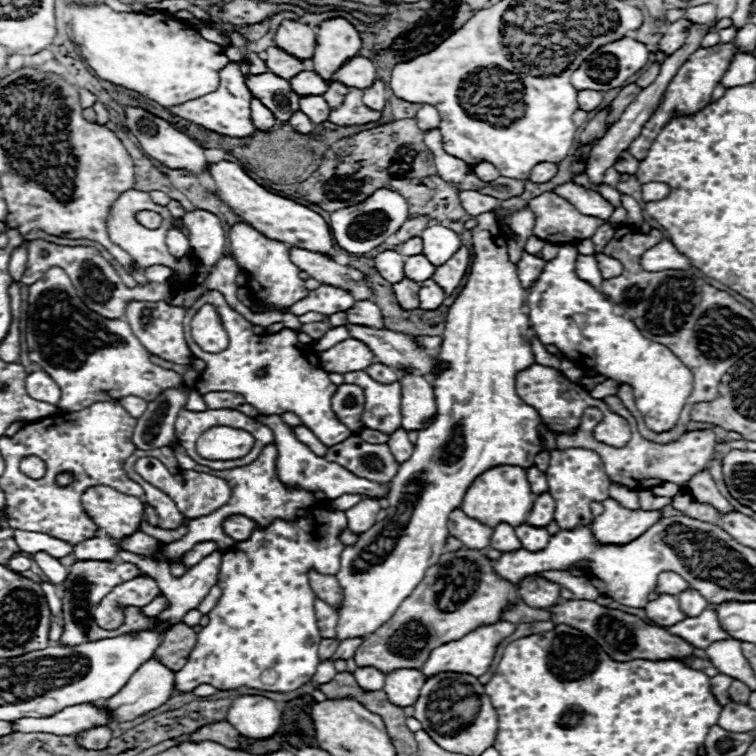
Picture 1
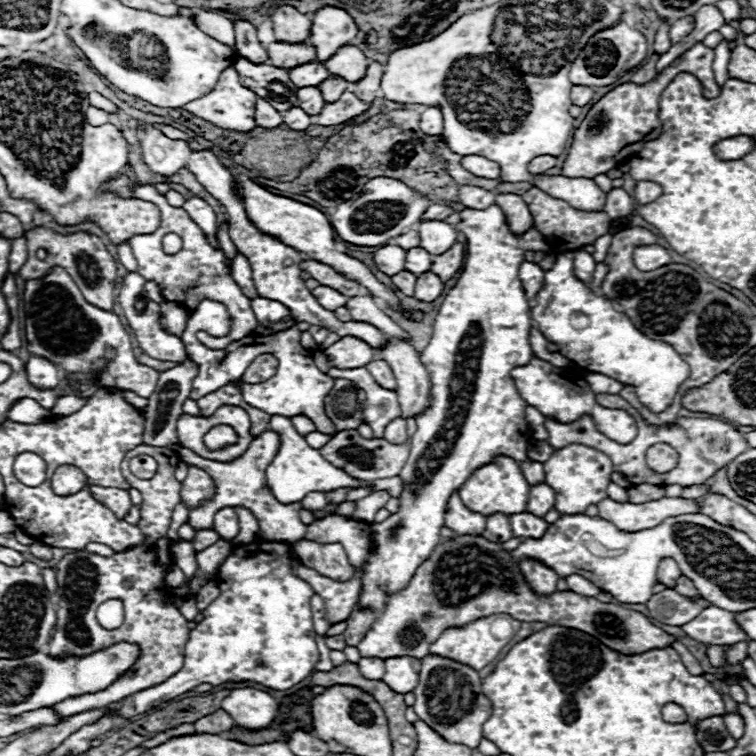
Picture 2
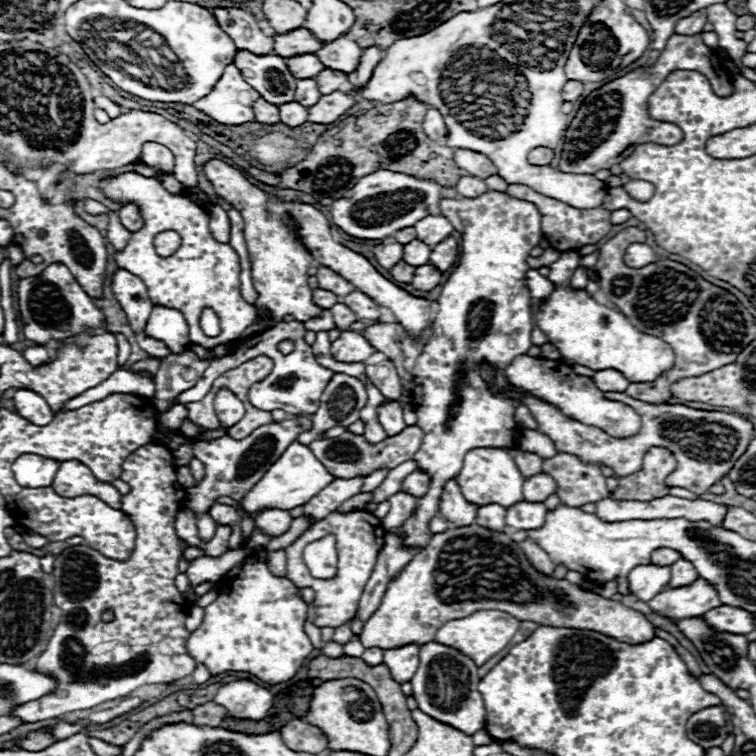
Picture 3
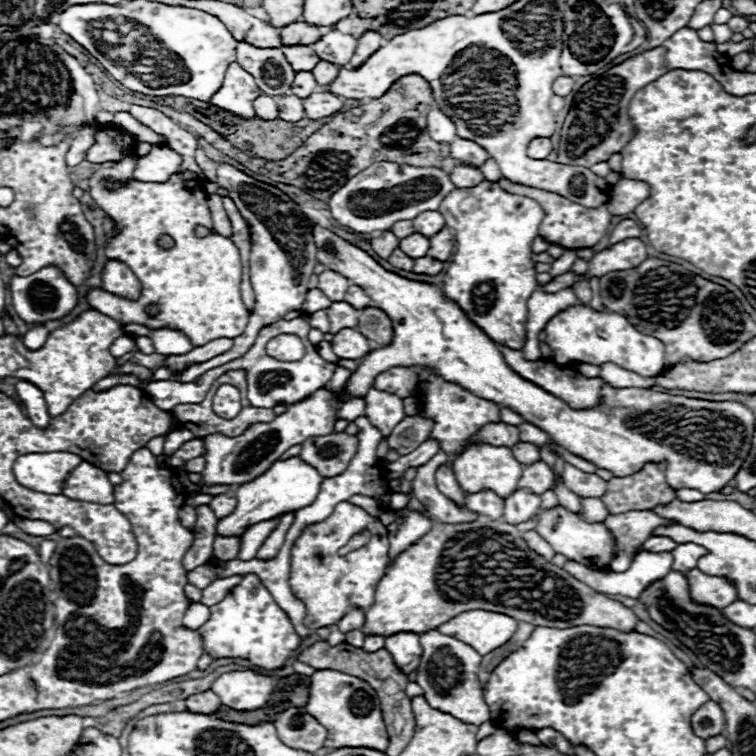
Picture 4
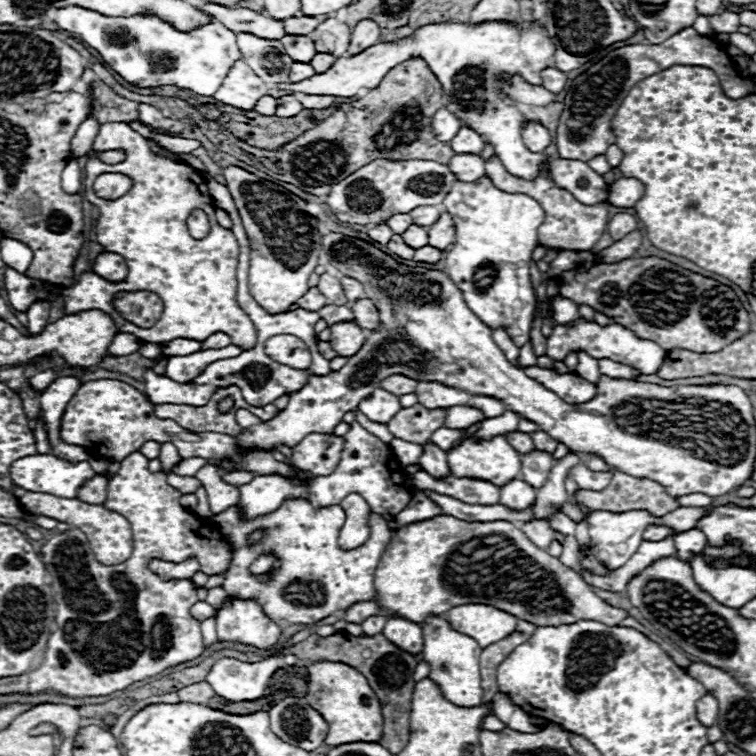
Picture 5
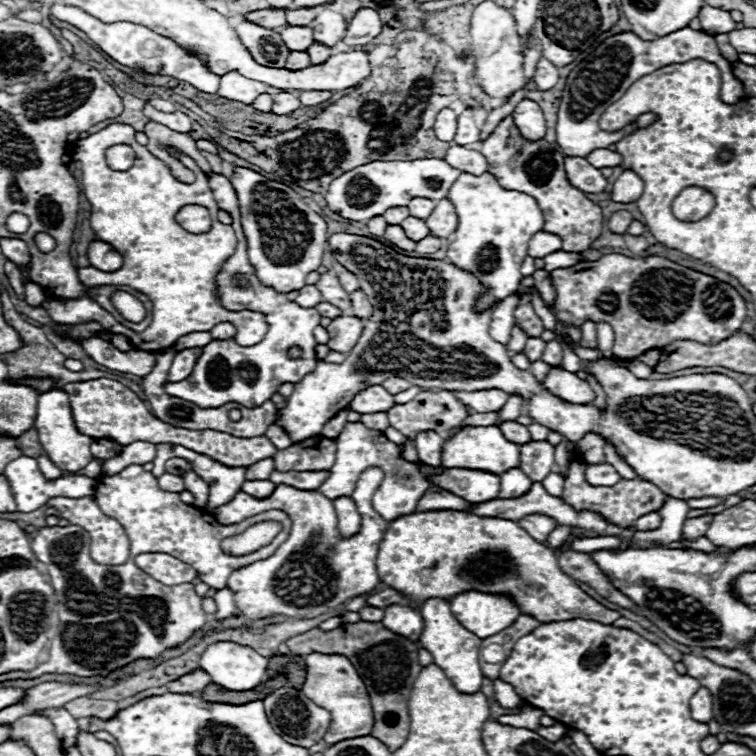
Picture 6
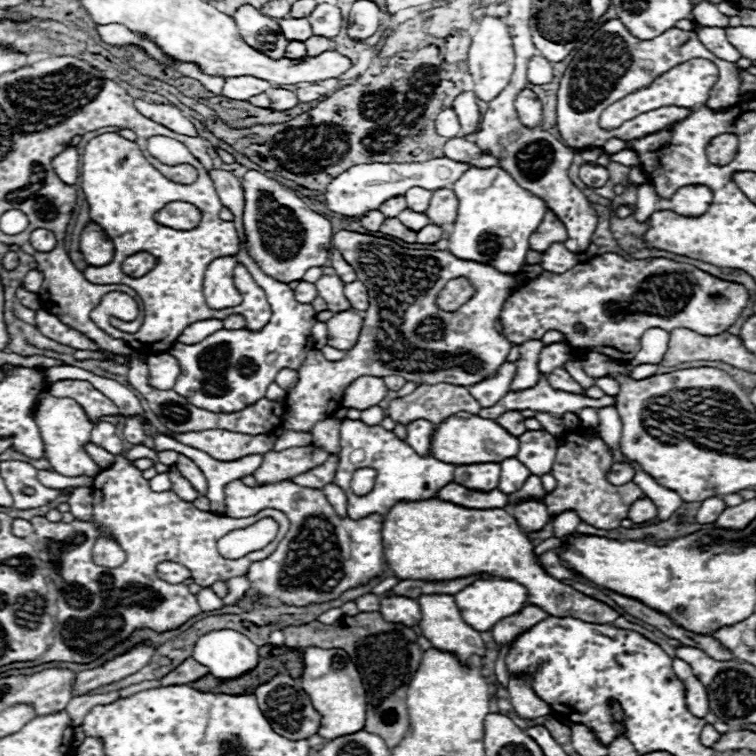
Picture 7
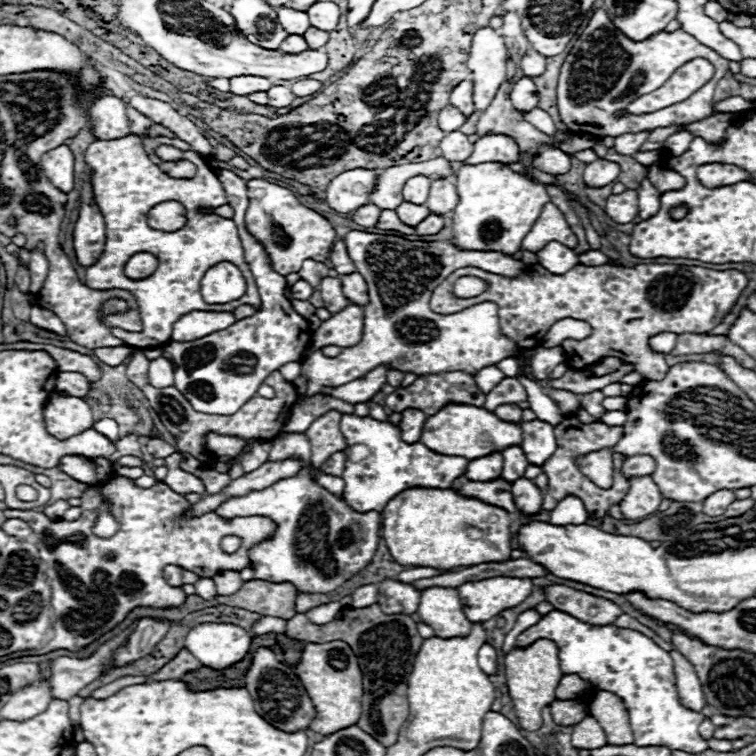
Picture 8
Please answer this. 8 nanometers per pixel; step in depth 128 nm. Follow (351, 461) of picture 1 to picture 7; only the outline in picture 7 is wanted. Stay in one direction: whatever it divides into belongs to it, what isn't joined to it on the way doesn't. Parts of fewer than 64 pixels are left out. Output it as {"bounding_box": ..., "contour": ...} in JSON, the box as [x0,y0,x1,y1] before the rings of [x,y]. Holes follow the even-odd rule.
{"bounding_box":[252,384,480,484],"contour":[[[418,384],[412,394],[392,400],[388,408],[388,416],[404,426],[414,420],[428,420],[438,426],[458,412],[478,414],[480,404],[470,396],[468,388],[452,384]],[[314,446],[268,452],[262,460],[262,466],[252,476],[258,480],[258,484],[274,484],[280,480],[290,480],[292,476],[304,474],[316,468],[318,464],[324,464],[328,456],[330,456],[328,452],[322,452],[322,448]]]}

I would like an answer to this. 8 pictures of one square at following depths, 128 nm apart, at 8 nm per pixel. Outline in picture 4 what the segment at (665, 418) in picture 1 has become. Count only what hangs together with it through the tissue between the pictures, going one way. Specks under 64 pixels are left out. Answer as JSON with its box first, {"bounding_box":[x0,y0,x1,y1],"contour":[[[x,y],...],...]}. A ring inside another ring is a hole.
{"bounding_box":[544,250,666,376],"contour":[[[566,250],[560,258],[556,258],[556,260],[552,262],[552,268],[550,268],[548,274],[550,274],[550,276],[560,276],[560,274],[564,274],[564,272],[570,272],[576,258],[578,258],[578,256],[576,256],[574,250]],[[578,302],[558,312],[554,318],[550,318],[548,324],[544,326],[544,332],[546,332],[546,344],[552,348],[554,362],[558,364],[586,362],[602,366],[606,362],[612,362],[640,376],[656,376],[662,372],[664,366],[666,356],[664,344],[654,336],[640,334],[622,314],[616,312],[598,312]]]}

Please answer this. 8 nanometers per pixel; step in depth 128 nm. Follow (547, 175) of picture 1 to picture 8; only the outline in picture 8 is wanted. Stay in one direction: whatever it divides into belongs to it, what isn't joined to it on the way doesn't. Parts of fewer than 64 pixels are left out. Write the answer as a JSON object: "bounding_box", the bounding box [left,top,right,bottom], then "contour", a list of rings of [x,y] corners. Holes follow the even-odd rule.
{"bounding_box":[510,78,538,112],"contour":[[[522,78],[514,84],[512,92],[510,92],[510,98],[512,98],[512,104],[514,108],[518,108],[520,112],[530,112],[538,106],[538,92],[536,92],[536,86],[530,78]]]}

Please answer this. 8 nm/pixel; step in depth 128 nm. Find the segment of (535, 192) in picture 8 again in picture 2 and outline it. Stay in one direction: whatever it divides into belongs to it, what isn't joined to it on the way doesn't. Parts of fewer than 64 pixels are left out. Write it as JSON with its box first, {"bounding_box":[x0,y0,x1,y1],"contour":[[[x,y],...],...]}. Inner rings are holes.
{"bounding_box":[358,204,548,612],"contour":[[[430,204],[430,208],[422,214],[422,220],[446,220],[452,210],[446,204]],[[496,204],[486,210],[466,208],[460,214],[462,224],[458,224],[458,228],[464,232],[470,252],[466,252],[464,268],[456,286],[446,294],[440,306],[434,322],[434,334],[420,354],[420,362],[428,370],[432,382],[432,408],[416,418],[418,432],[410,440],[410,456],[400,472],[404,486],[402,494],[398,496],[398,512],[390,514],[384,522],[370,524],[374,546],[366,558],[364,574],[360,578],[362,588],[358,596],[358,606],[374,612],[382,612],[386,608],[388,596],[400,592],[402,588],[406,588],[406,584],[410,584],[418,564],[422,564],[422,560],[426,560],[426,556],[430,556],[430,552],[434,552],[434,548],[438,546],[440,530],[444,526],[446,504],[452,492],[456,492],[474,470],[488,464],[496,456],[508,456],[516,462],[528,458],[528,444],[532,438],[528,434],[530,426],[524,416],[528,404],[520,398],[514,380],[510,378],[512,368],[528,364],[534,358],[528,342],[528,334],[532,328],[530,306],[518,278],[518,268],[524,260],[526,250],[548,250],[548,244],[536,228],[528,230],[520,238],[510,234],[504,214]]]}

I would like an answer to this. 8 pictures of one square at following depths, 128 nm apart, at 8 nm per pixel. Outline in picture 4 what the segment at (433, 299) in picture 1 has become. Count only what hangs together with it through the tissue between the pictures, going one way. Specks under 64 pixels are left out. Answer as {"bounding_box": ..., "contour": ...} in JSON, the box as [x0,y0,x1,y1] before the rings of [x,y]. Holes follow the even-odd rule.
{"bounding_box":[412,256,444,276],"contour":[[[424,256],[424,258],[414,260],[414,268],[412,268],[412,272],[414,272],[414,274],[434,276],[434,274],[442,272],[442,268],[444,268],[444,264],[442,264],[440,260],[434,260],[434,258],[430,258],[430,256]]]}

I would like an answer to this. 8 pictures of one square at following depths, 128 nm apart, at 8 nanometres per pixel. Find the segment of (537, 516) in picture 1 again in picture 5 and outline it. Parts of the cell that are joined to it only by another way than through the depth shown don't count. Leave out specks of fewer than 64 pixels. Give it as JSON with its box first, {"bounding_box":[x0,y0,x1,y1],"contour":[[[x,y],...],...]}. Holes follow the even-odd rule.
{"bounding_box":[520,452,554,488],"contour":[[[530,452],[530,454],[524,454],[522,456],[522,472],[520,472],[520,478],[526,480],[532,488],[542,488],[548,480],[548,474],[550,474],[550,468],[552,468],[552,462],[554,458],[546,452]]]}

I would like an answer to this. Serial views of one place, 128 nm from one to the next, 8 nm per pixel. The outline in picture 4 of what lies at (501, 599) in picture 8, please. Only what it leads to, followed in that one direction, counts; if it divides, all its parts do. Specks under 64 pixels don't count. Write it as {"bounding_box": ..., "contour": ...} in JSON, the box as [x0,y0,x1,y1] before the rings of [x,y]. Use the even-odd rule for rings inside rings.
{"bounding_box":[438,610,518,656],"contour":[[[468,610],[454,616],[438,630],[446,632],[446,636],[454,636],[456,640],[470,644],[480,656],[484,656],[506,644],[516,632],[516,626],[518,622],[506,614],[488,610]]]}

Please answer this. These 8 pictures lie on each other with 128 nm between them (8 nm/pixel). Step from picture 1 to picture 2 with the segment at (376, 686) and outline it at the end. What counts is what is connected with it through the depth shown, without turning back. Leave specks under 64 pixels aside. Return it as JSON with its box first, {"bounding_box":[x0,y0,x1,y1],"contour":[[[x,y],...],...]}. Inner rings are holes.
{"bounding_box":[358,658,384,680],"contour":[[[360,658],[358,668],[360,668],[362,676],[366,676],[368,680],[382,680],[384,678],[384,660]]]}

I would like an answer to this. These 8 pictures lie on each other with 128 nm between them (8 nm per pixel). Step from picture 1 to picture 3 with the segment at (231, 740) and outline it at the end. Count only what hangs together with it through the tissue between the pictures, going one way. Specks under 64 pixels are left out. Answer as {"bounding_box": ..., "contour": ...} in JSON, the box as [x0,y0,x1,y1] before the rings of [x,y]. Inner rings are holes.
{"bounding_box":[192,702,228,726],"contour":[[[210,702],[210,704],[202,704],[198,708],[192,710],[194,714],[194,724],[196,726],[220,726],[222,720],[228,716],[226,708]]]}

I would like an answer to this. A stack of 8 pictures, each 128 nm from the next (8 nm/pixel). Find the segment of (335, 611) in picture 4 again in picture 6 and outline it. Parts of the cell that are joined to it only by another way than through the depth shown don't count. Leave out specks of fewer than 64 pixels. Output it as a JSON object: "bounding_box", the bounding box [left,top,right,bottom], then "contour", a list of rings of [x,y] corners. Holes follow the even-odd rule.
{"bounding_box":[214,484,388,618],"contour":[[[278,484],[274,494],[264,500],[256,500],[248,496],[246,492],[238,492],[230,504],[224,504],[214,512],[214,518],[220,524],[238,524],[250,516],[256,516],[266,510],[282,510],[290,516],[292,520],[292,530],[286,542],[278,546],[278,550],[260,562],[252,562],[244,568],[238,568],[234,574],[230,574],[228,588],[234,592],[234,602],[238,610],[252,618],[270,618],[270,616],[290,616],[290,618],[316,618],[332,608],[338,608],[340,604],[348,602],[354,596],[364,596],[380,586],[378,570],[376,570],[376,554],[380,548],[380,542],[384,538],[384,532],[388,528],[388,522],[378,516],[378,512],[372,510],[372,516],[362,516],[362,530],[360,534],[352,536],[350,540],[342,540],[338,532],[338,522],[336,522],[336,510],[332,506],[332,500],[324,498],[320,492],[300,492],[296,488],[290,488],[286,484]]]}

